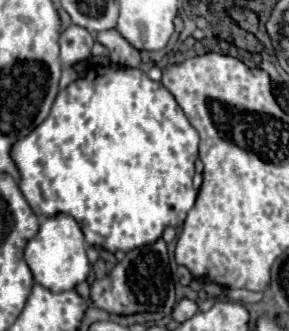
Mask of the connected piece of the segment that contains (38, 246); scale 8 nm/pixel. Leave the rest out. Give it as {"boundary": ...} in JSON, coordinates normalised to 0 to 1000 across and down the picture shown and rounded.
{"boundary":[[[201,647],[145,665],[131,707],[83,749],[83,785],[111,816],[118,846],[180,882],[249,876],[263,858],[291,852],[311,822],[291,707],[263,677],[263,665],[249,665],[249,653],[228,647]]]}

